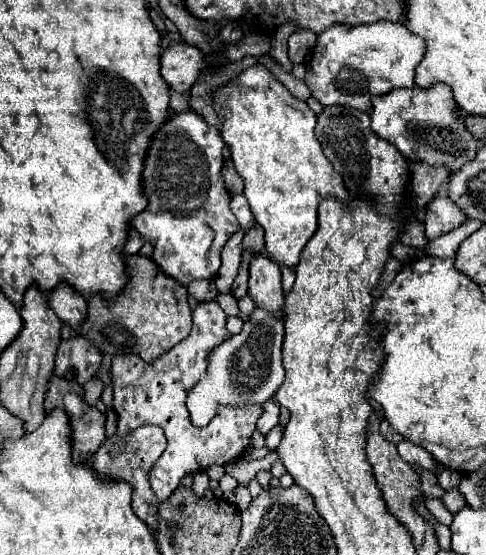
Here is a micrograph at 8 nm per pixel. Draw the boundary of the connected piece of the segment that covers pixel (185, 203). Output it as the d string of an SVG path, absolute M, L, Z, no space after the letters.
M189 110L173 114L165 122L145 158L143 194L147 196L149 206L133 218L131 226L145 242L155 246L153 260L159 268L185 286L191 280L213 278L213 272L209 270L209 250L217 230L221 228L221 236L231 236L239 228L239 222L229 210L231 196L225 190L221 176L223 146L225 144L221 136L217 136L217 130L197 112Z

